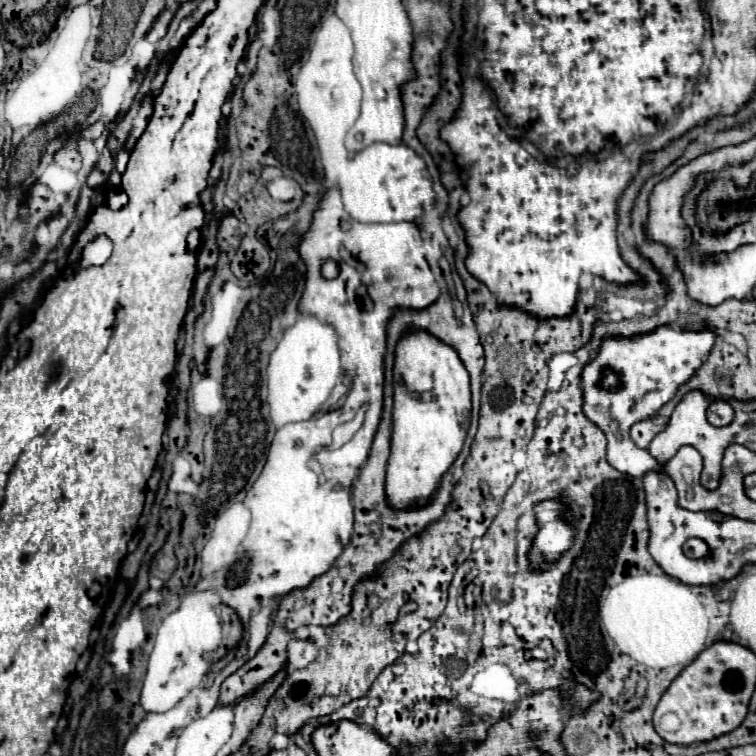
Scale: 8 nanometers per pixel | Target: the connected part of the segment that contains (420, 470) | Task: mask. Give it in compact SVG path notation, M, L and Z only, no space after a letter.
M424 332L400 340L394 362L392 452L386 472L386 502L390 508L414 510L432 502L442 476L464 446L470 408L470 378L452 348L424 336Z

